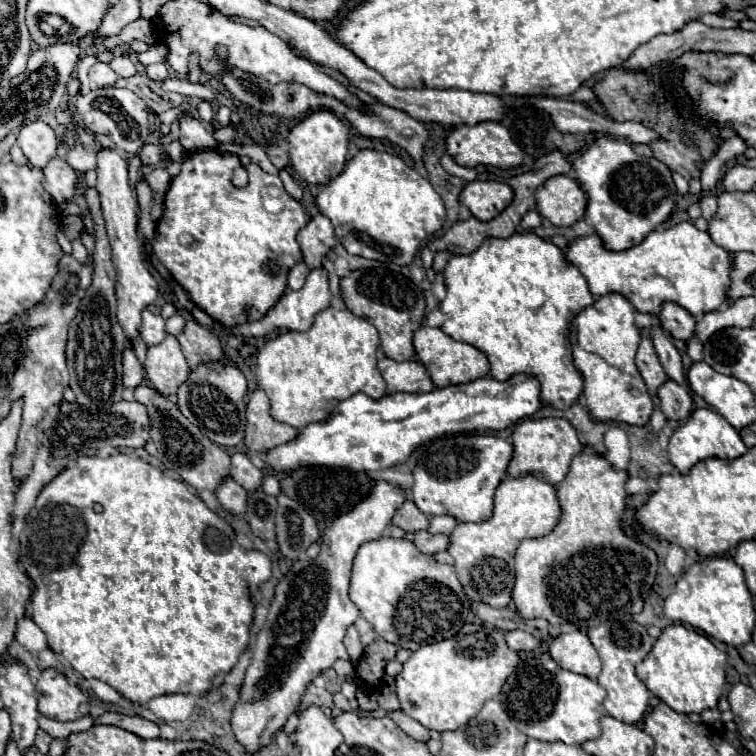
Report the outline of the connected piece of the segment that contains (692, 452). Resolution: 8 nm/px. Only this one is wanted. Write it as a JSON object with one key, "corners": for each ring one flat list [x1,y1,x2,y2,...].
{"corners":[[697,408,675,432,673,436,669,438,669,446,667,446,667,452,669,452,669,460,673,462,673,466,681,472,681,474,687,474,697,462,701,460,707,460,707,458,727,458,727,460,733,460,733,458,739,458,747,452,747,446,743,444,739,432,715,410,709,410,709,408]]}

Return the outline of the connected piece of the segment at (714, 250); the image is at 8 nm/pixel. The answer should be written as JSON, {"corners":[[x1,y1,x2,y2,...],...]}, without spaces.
{"corners":[[679,222,665,230,653,230,641,244,623,252,613,252,603,246,603,240,593,234,577,238,567,248,567,260,585,276,593,296,619,292,639,310,657,314,663,302,677,302,693,316,707,314,727,302,731,284,731,254,717,246,709,232,697,230,691,222]]}

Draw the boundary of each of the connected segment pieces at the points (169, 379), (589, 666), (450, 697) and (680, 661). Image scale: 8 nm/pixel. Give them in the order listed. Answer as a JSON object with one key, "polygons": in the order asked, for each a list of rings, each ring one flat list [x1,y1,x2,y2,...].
{"polygons":[[[167,334,161,344,147,348,145,374,161,394,175,396,177,388,187,380,189,372,191,370,175,336]],[[583,632,559,634,549,646,549,654,561,668,583,674,591,680,597,680,601,672,599,654]],[[465,624,461,632,457,632,457,636,449,640,441,640,437,644,421,646,403,664,403,672,395,678,401,710,429,730,437,730,437,732,457,730,463,724,467,724,473,716,477,716,485,700,493,700,501,694,505,680,515,672,517,664,519,664,519,654,505,644,505,634,501,630,487,624]],[[671,624,661,632,649,656,637,664,637,676,673,710,683,714,699,714,705,708,717,706,725,686,725,662,727,654,717,650,707,636,687,630,681,624]]]}

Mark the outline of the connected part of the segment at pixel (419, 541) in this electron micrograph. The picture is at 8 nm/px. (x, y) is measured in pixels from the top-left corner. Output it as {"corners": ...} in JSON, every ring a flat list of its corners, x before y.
{"corners":[[419,530,415,532,415,546,425,552,425,554,437,554,437,552,443,552,447,550,449,546,449,536,445,534,431,534,427,530]]}

